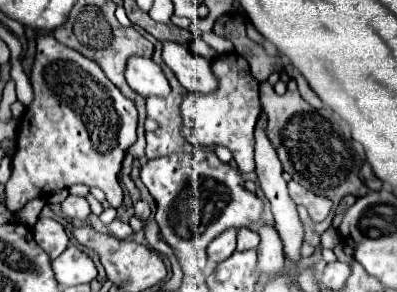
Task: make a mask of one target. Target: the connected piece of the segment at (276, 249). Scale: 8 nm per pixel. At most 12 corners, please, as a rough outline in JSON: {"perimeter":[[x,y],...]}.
{"perimeter":[[259,226],[261,276],[285,268],[283,244],[273,226]]}

